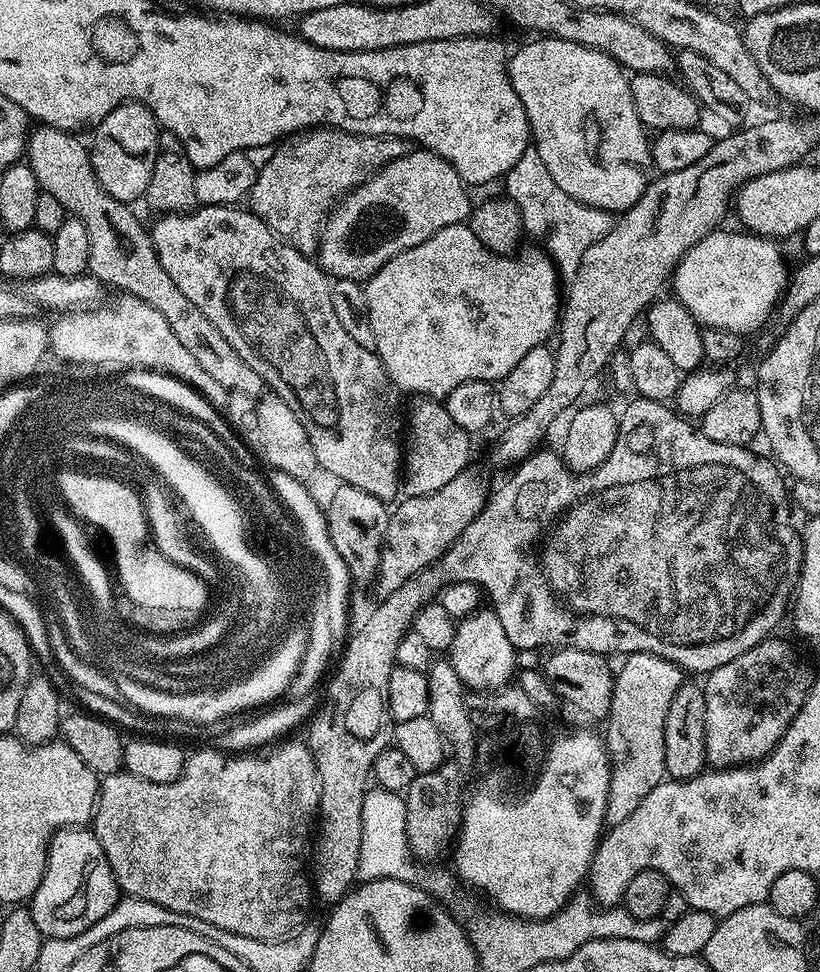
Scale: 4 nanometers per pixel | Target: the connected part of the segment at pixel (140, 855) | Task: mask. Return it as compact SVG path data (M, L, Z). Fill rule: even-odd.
M288 740L285 744L281 742L273 743L271 746L265 747L259 754L229 754L227 751L211 750L212 752L196 752L187 757L184 762L182 774L174 782L146 782L146 778L138 778L134 774L130 774L126 770L121 770L103 777L98 784L98 795L96 798L96 810L90 821L91 831L96 833L98 842L102 846L102 850L106 854L106 858L110 862L110 870L114 874L116 884L119 886L124 896L137 896L146 902L158 902L158 906L166 906L166 910L174 910L178 914L190 914L190 918L202 918L202 922L210 922L210 926L218 926L222 930L230 930L242 934L246 938L258 938L259 940L286 940L290 936L295 936L309 923L308 911L312 908L312 900L314 901L314 884L310 879L310 841L314 836L314 825L318 820L320 811L320 779L318 778L318 770L316 763L312 757L312 752L308 749L307 743L296 740Z

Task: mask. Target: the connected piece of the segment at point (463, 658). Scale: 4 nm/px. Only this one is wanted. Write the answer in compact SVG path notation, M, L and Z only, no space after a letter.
M477 610L455 625L453 642L446 651L446 656L465 689L472 692L495 692L498 688L509 687L511 680L508 679L518 672L518 650L510 638L506 638L502 622L491 610Z

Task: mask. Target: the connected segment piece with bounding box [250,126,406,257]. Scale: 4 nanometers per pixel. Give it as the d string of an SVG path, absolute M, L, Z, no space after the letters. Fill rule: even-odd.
M321 126L293 132L273 147L270 162L256 173L256 181L250 193L250 210L266 226L294 250L311 257L320 247L320 230L324 227L337 203L359 184L371 180L381 168L403 156L405 141L399 136L360 136L356 132L342 132L339 128Z

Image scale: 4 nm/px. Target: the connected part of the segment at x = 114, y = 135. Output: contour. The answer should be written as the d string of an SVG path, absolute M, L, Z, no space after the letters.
M122 102L114 110L110 110L110 114L106 114L106 118L101 124L97 124L94 129L96 141L91 141L90 151L92 153L92 165L94 166L94 174L98 178L98 182L107 190L116 200L125 202L133 202L145 195L150 186L150 174L154 174L154 162L158 158L158 150L160 149L160 133L162 129L156 121L156 115L144 104L135 102Z

